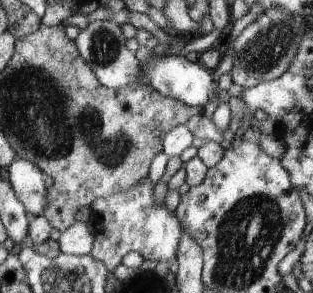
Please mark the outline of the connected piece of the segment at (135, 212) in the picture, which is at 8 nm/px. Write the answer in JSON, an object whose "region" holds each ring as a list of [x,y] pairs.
{"region":[[[148,175],[130,190],[93,200],[89,208],[92,212],[93,227],[96,227],[93,229],[95,237],[90,256],[102,261],[111,271],[130,251],[137,251],[144,259],[151,261],[171,263],[175,259],[182,225],[173,210],[155,199],[154,185]]]}

